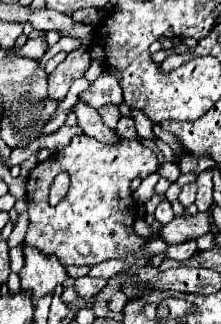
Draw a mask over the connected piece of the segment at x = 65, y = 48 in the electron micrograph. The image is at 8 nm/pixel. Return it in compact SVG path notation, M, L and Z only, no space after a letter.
M62 36L55 46L51 46L45 54L43 54L43 58L39 60L39 66L43 68L45 64L47 64L47 60L51 60L55 54L59 54L59 52L72 52L73 50L83 46L81 42L75 40L74 38L69 38L69 36Z

